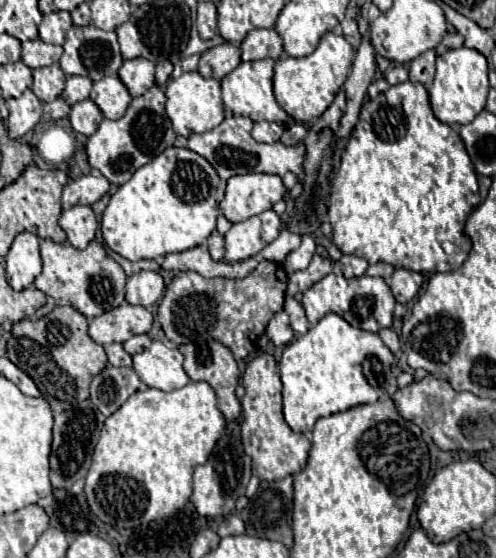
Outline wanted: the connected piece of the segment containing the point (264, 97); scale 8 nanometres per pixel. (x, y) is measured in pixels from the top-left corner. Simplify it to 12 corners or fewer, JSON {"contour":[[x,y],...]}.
{"contour":[[274,60],[240,62],[222,102],[254,122],[290,122],[272,94]]}

